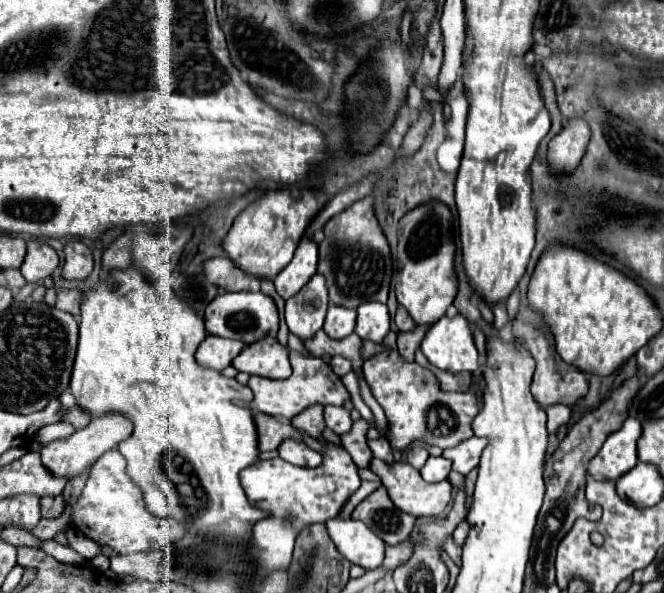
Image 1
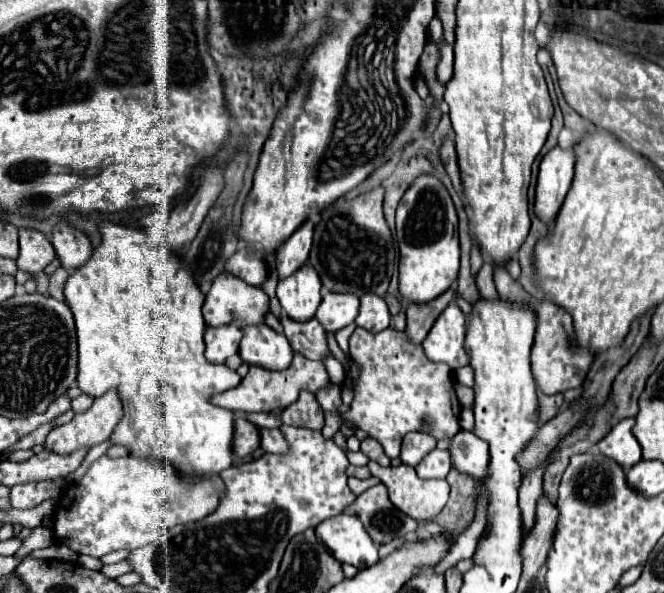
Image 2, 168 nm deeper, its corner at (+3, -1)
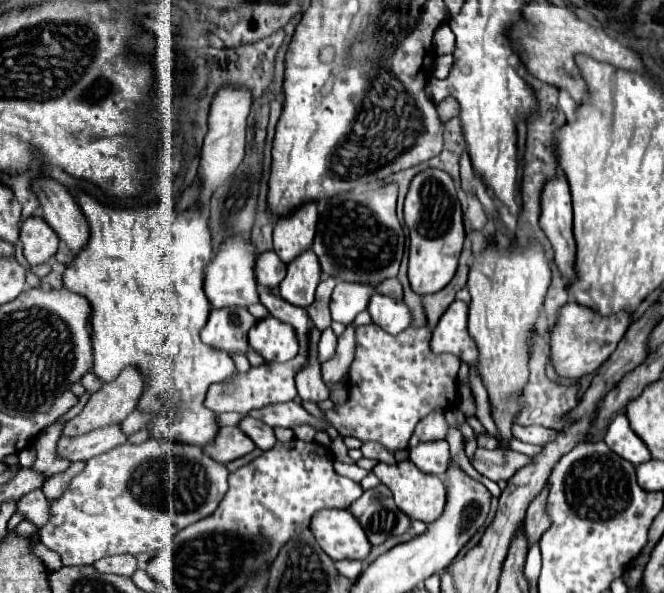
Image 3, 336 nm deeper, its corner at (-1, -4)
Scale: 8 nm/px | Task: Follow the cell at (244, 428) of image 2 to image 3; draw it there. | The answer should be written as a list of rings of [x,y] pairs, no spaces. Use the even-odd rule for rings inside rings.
[[[224,426],[218,430],[218,438],[214,438],[214,444],[206,446],[206,454],[222,464],[228,464],[248,452],[252,452],[256,446],[254,442],[238,428],[238,426]]]

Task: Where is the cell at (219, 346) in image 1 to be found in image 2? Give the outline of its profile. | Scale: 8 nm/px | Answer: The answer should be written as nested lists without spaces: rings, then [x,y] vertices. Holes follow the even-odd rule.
[[[222,325],[222,327],[208,327],[204,333],[206,341],[206,359],[210,363],[224,363],[228,357],[238,353],[238,345],[242,339],[242,329],[234,325]]]

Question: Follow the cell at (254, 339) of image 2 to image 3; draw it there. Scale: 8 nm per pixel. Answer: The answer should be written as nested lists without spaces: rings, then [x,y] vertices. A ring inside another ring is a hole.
[[[274,316],[258,320],[248,334],[250,346],[268,362],[288,362],[298,354],[298,336],[286,322],[278,322]]]

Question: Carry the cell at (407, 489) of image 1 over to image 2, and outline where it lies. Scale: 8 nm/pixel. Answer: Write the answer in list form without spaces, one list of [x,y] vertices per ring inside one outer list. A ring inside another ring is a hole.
[[[376,461],[368,463],[368,469],[374,477],[378,477],[386,487],[388,487],[388,497],[390,501],[408,517],[416,519],[416,521],[432,521],[446,505],[448,501],[448,493],[450,493],[450,485],[444,479],[430,479],[424,481],[416,475],[416,471],[408,465],[398,465],[398,467],[380,467]]]

